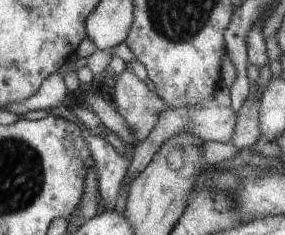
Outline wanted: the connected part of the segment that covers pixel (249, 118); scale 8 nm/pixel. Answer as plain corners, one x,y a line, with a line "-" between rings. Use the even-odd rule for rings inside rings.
262,92
248,95
240,109
236,111
236,127
230,142
238,150
243,147
250,147
260,140
258,109
260,107
260,99

